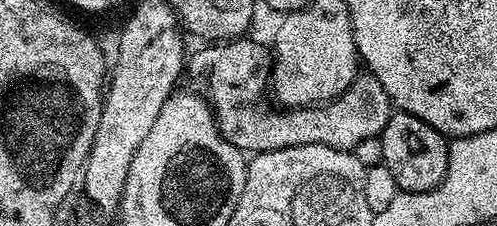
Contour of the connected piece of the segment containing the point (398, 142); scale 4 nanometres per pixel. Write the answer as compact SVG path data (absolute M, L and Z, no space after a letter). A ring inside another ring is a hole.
M398 111L391 114L388 125L384 125L380 136L382 141L381 166L396 177L399 192L404 191L432 191L440 185L448 169L447 136L441 135L432 125L420 121L420 117Z

